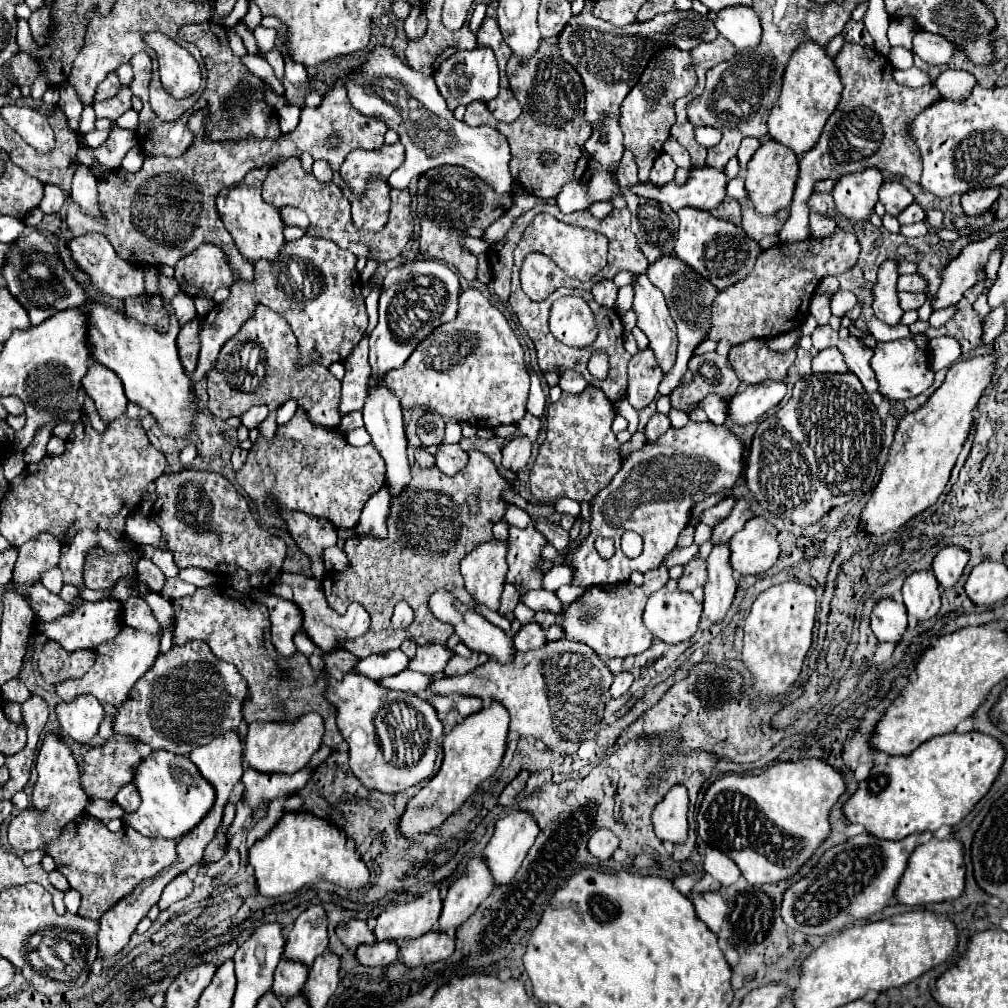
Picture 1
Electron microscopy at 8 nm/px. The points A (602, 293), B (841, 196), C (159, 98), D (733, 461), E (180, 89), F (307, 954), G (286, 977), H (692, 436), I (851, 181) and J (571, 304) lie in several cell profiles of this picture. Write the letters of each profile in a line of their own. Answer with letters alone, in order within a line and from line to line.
A
B I
C
D H
E
F
G
J

